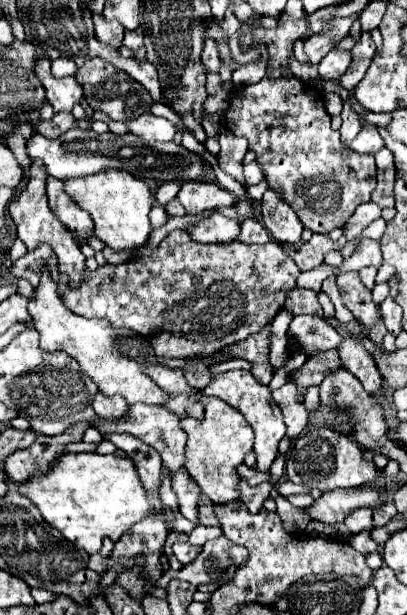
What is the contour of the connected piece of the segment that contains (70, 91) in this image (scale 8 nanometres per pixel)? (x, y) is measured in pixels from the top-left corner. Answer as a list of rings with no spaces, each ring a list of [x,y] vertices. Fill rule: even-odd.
[[[39,60],[35,66],[35,74],[41,80],[47,102],[55,112],[71,112],[71,108],[83,100],[83,90],[79,88],[77,80],[73,76],[55,78],[49,70],[49,60]]]

